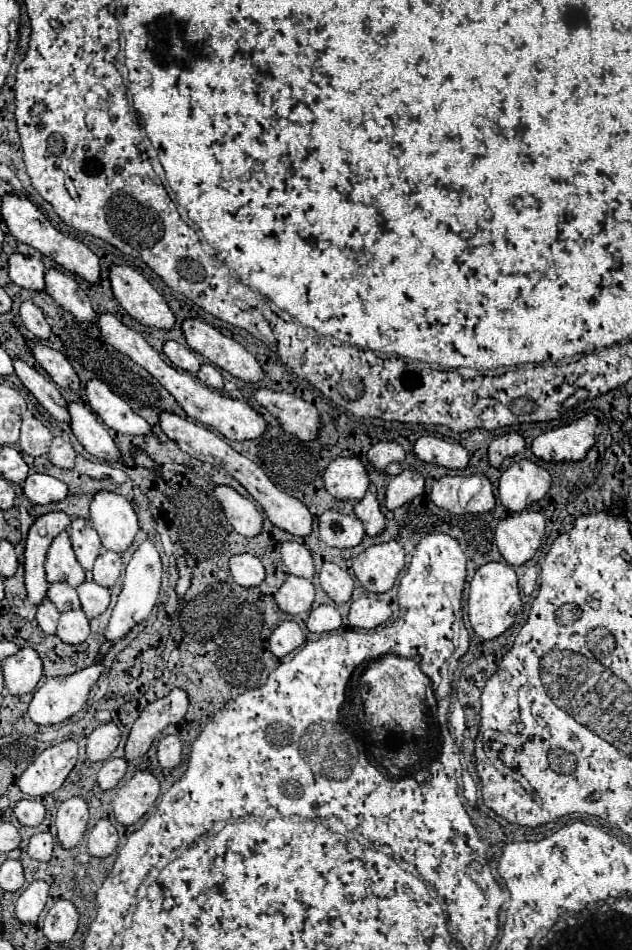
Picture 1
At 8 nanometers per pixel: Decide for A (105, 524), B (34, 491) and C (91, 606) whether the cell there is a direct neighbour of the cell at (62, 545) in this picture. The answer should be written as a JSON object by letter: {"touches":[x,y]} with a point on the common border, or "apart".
{"A":"apart","B":"apart","C":{"touches":[83,582]}}

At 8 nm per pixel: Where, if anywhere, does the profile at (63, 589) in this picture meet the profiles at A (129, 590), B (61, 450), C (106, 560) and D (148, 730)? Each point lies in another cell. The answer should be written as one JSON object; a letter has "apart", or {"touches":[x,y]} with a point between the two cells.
{"A":"apart","B":"apart","C":"apart","D":"apart"}

